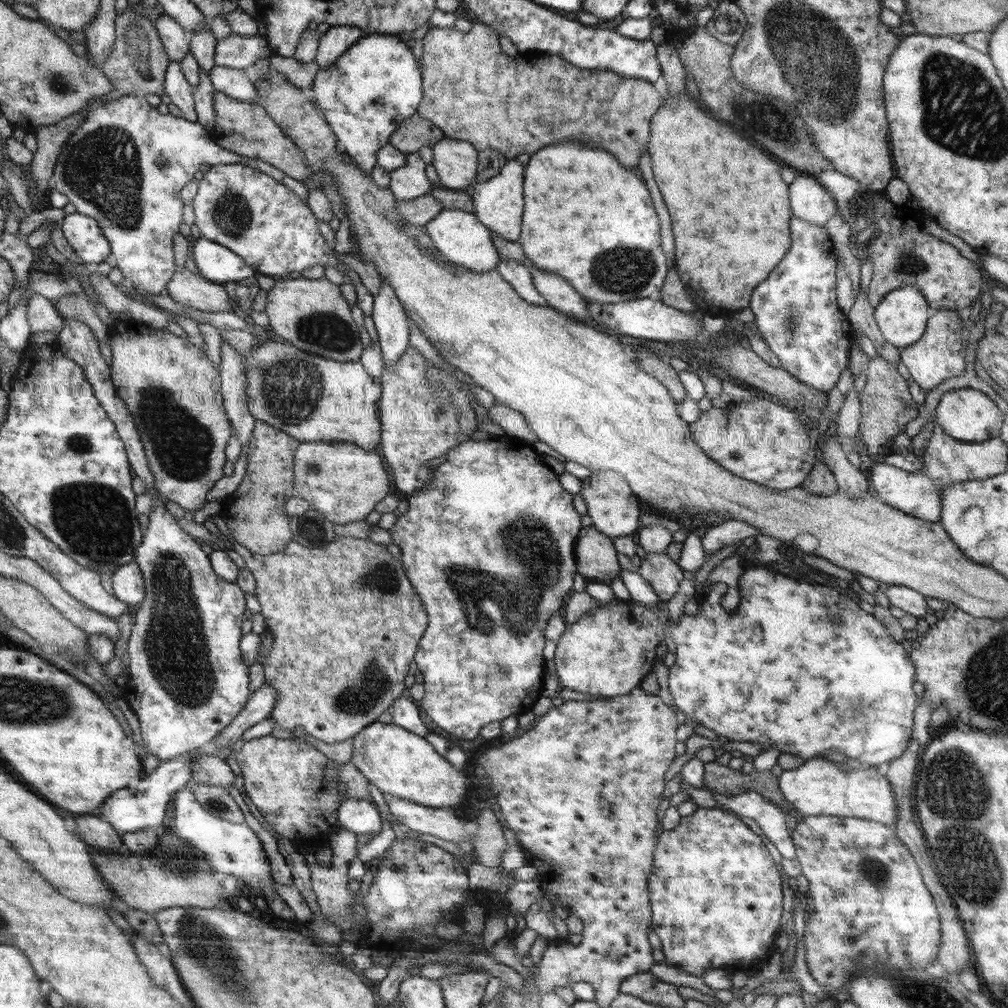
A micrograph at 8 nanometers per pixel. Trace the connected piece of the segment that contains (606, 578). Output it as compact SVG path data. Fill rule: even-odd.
M590 526L581 530L576 544L578 572L588 581L610 584L612 578L622 573L616 560L616 550L609 535Z

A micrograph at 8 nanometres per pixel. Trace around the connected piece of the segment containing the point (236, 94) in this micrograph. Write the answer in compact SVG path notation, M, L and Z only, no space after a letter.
M216 65L208 72L208 76L216 91L240 102L258 103L258 89L254 81L248 78L246 71Z

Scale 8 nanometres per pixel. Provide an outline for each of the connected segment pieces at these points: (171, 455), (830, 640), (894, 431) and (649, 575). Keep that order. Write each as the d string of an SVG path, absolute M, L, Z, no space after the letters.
M143 323L143 329L130 328L123 334L113 329L110 339L113 382L117 386L118 397L124 399L137 422L156 490L188 512L200 510L206 504L208 492L225 476L224 450L232 436L230 422L222 408L221 376L200 348L169 330L154 330Z
M751 566L750 568L745 568L742 575L738 578L738 586L740 592L740 606L738 606L734 612L730 612L730 622L728 622L728 612L726 612L726 610L721 606L721 600L728 590L728 585L724 582L710 584L710 590L708 593L698 596L699 610L697 614L688 615L684 613L683 616L678 618L676 624L672 621L669 622L669 626L665 631L664 639L671 638L674 641L674 644L676 644L676 660L674 665L669 668L670 676L668 684L670 687L670 694L674 700L674 706L678 706L680 712L686 714L687 717L693 718L697 724L702 724L702 726L714 730L718 736L726 736L728 740L731 740L730 742L758 743L764 747L764 751L770 748L778 748L783 754L792 754L802 758L804 761L814 757L821 757L821 755L826 753L827 750L840 751L840 753L844 753L844 755L850 759L851 764L848 767L856 765L860 769L864 769L868 767L878 767L880 764L884 764L884 762L889 763L898 757L902 757L902 754L905 753L909 746L910 734L912 734L912 714L914 714L912 708L916 706L916 700L918 700L918 696L916 696L916 692L914 692L913 688L916 683L916 667L913 662L910 662L911 658L908 658L908 654L904 652L904 648L902 648L902 646L900 646L900 644L890 636L888 630L886 630L886 628L884 628L884 626L876 620L872 614L864 612L864 610L862 610L859 604L856 604L854 600L850 600L850 598L842 596L840 592L836 592L835 589L826 585L820 585L817 582L810 584L810 582L802 582L802 580L788 578L788 576L780 574L780 572L772 572L772 570L766 570L766 568Z
M882 356L870 358L866 373L866 384L860 398L860 430L859 438L866 442L870 456L876 455L876 449L886 442L893 441L897 434L906 429L906 424L918 418L919 405L913 400L908 390L906 380L898 373L897 365Z
M646 552L637 572L650 582L660 600L666 602L678 592L678 584L684 580L683 568L666 552Z

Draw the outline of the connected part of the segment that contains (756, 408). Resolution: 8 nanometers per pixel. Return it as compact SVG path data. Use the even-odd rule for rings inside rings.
M756 399L728 408L701 411L700 418L690 424L690 430L698 446L724 469L771 489L800 487L816 462L804 418L768 400Z

